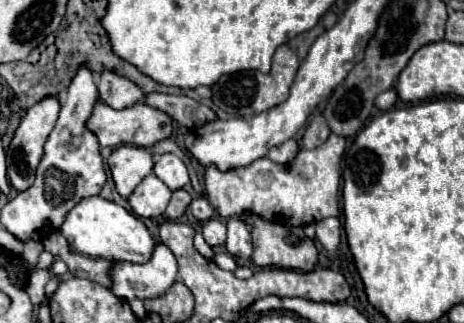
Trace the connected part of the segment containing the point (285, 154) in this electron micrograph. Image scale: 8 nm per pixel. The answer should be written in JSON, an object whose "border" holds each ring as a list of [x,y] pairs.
{"border":[[[289,139],[289,141],[285,141],[283,145],[273,147],[273,149],[269,151],[269,155],[267,155],[267,157],[269,157],[271,161],[275,161],[275,163],[287,165],[287,163],[291,163],[291,161],[297,157],[297,151],[299,151],[297,141],[295,141],[295,139]]]}

